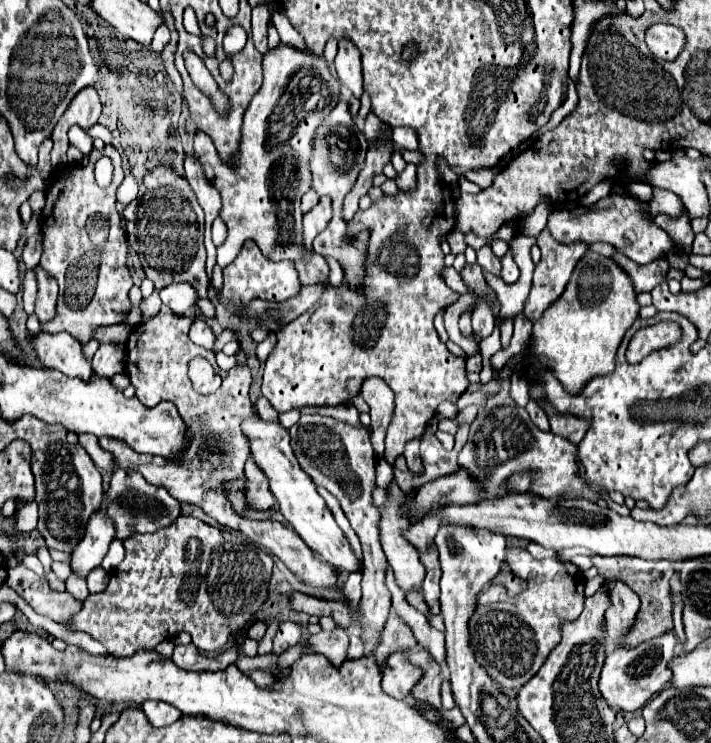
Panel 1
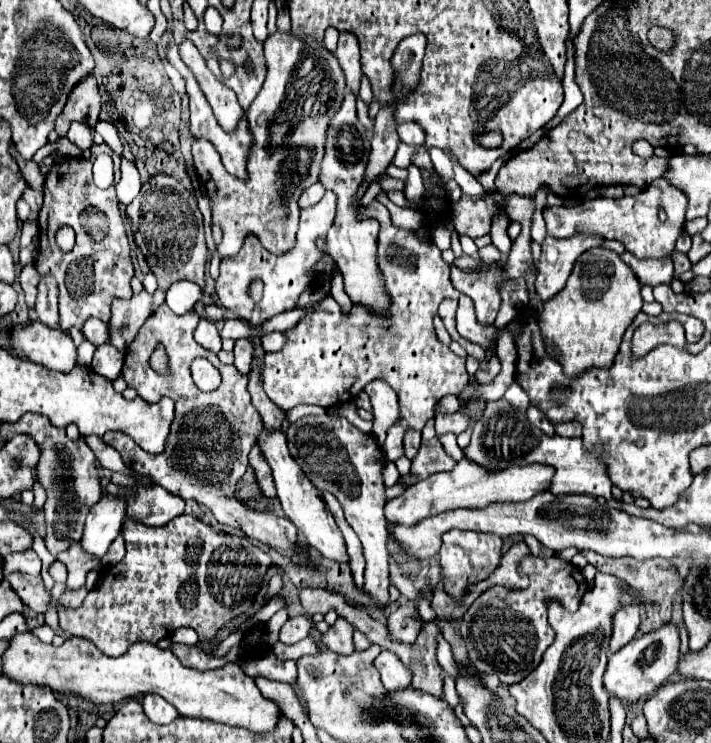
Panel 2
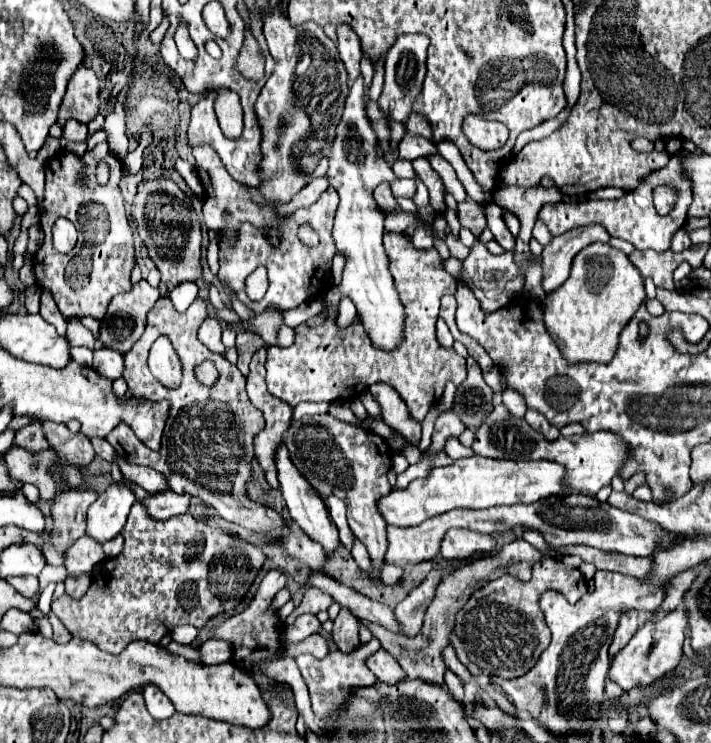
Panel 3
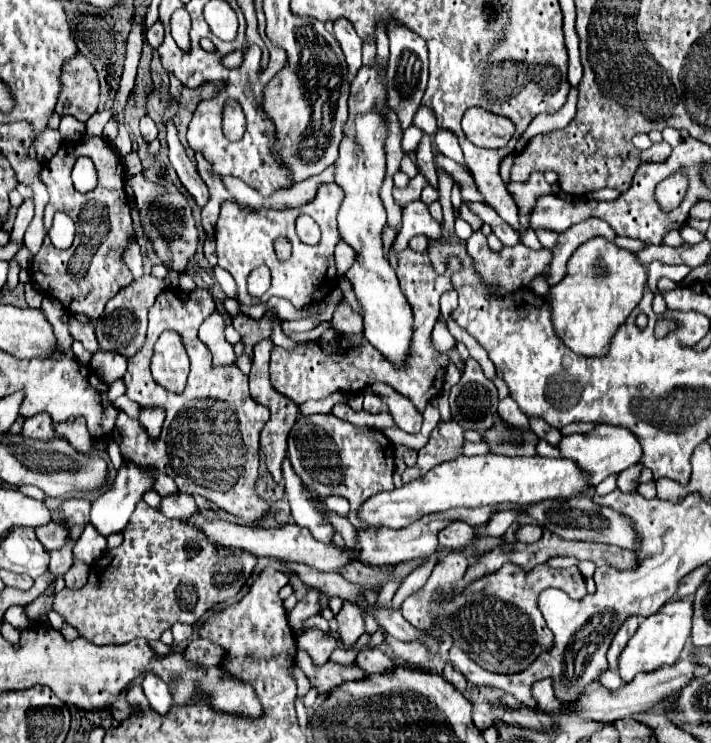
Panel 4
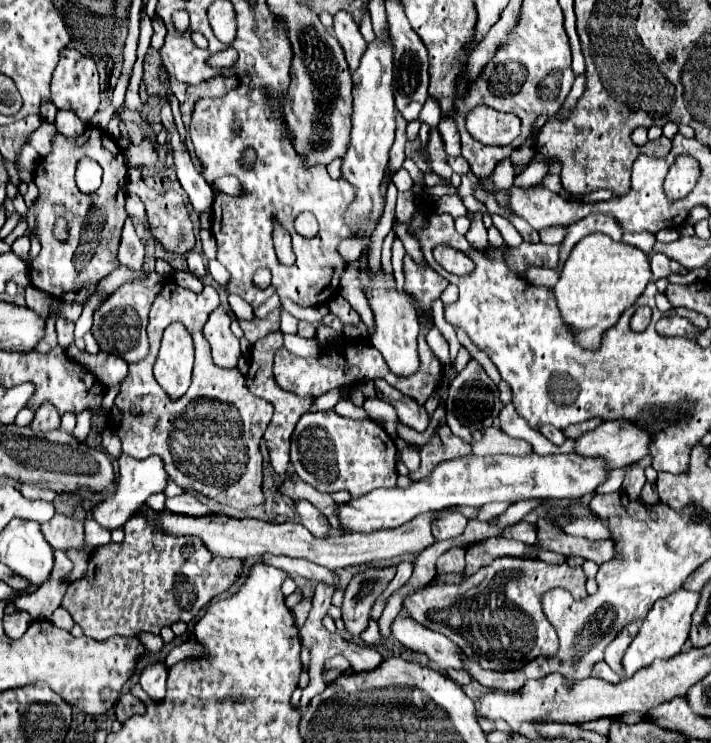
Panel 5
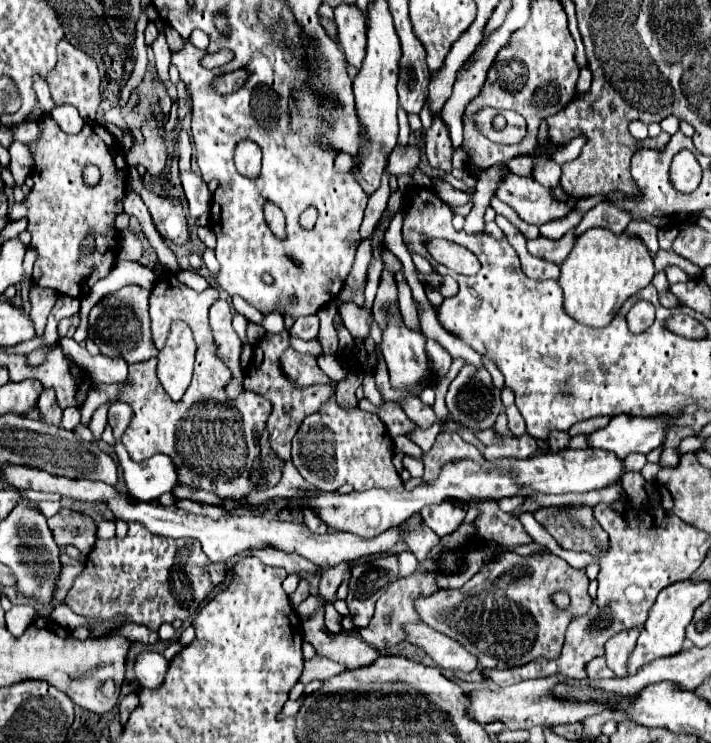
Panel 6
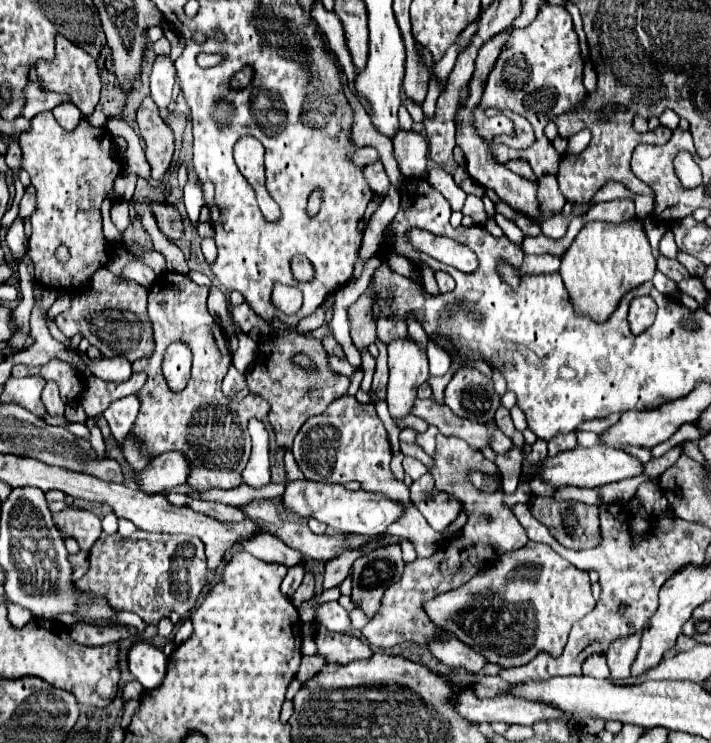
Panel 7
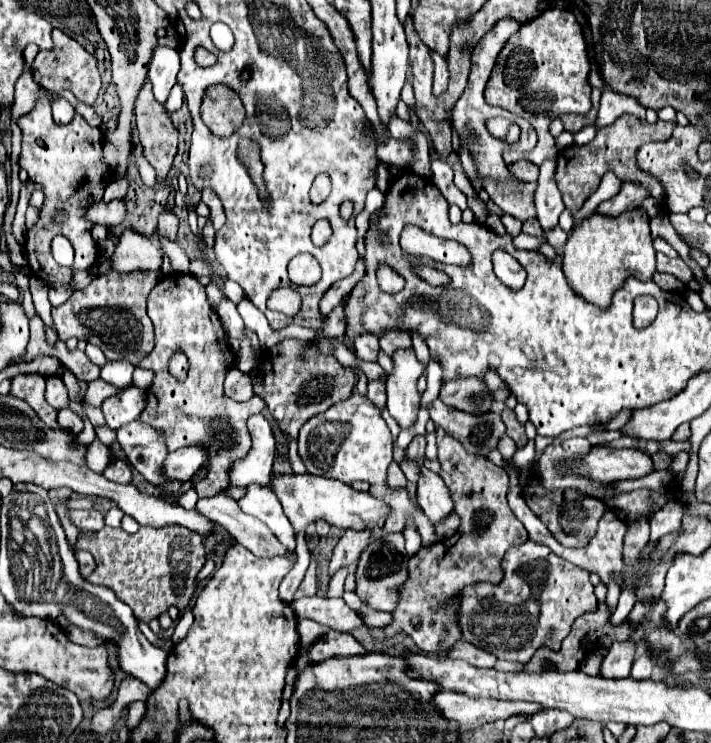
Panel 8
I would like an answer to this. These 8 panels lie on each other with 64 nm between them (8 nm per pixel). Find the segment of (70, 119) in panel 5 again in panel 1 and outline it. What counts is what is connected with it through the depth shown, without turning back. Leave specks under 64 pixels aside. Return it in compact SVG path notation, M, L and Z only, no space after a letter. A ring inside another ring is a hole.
M72 126L70 132L68 132L68 138L70 138L70 144L76 146L82 154L90 154L90 150L92 150L92 138L88 136L86 130L82 130L80 126Z

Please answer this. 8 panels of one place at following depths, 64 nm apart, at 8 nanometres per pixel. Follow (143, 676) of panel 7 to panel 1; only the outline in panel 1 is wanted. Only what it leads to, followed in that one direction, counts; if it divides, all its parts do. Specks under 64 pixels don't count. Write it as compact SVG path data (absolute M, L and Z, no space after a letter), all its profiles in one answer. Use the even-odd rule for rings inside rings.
M146 700L142 704L142 710L148 716L152 726L170 726L178 718L182 718L182 712L178 708L172 708L170 704L164 704L158 700Z

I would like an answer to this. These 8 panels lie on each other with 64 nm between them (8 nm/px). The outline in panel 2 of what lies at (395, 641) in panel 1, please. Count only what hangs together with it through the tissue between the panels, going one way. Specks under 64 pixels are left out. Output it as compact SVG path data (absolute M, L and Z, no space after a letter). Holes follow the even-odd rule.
M408 600L406 604L400 604L394 612L390 612L388 630L394 640L410 642L410 644L412 644L412 640L416 640L422 622L416 620L416 616L412 616L412 612L418 612L414 600Z

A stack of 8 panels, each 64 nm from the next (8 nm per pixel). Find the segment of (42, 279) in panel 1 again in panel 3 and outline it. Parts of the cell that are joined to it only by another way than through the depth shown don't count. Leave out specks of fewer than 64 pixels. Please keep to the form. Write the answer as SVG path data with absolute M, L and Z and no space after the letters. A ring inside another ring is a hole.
M42 290L42 300L40 300L40 316L56 326L60 336L66 336L68 321L60 314L60 308L54 304L54 298L48 290Z

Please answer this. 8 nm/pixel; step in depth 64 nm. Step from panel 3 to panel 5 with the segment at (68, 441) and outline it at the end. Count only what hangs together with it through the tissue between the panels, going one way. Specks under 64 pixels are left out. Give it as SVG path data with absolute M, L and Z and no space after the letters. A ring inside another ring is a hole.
M80 412L76 428L74 428L74 436L84 442L88 432L90 432L90 428L92 428L92 412Z

